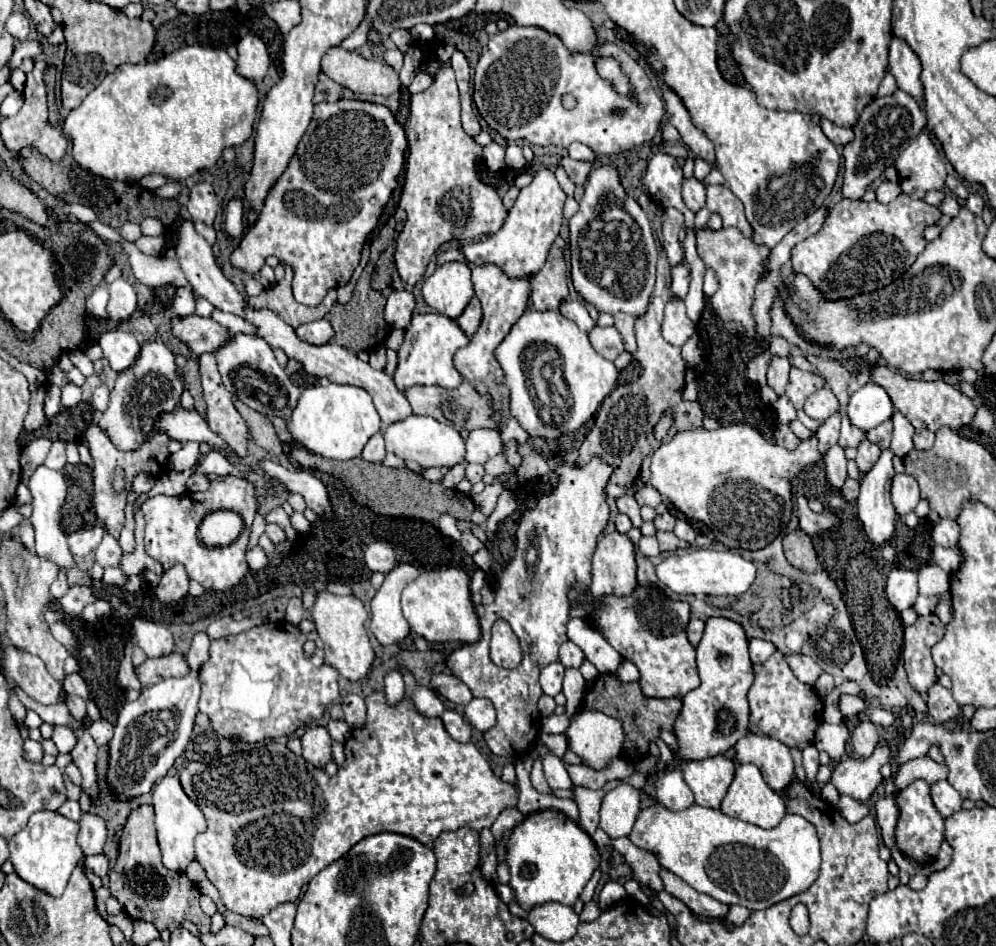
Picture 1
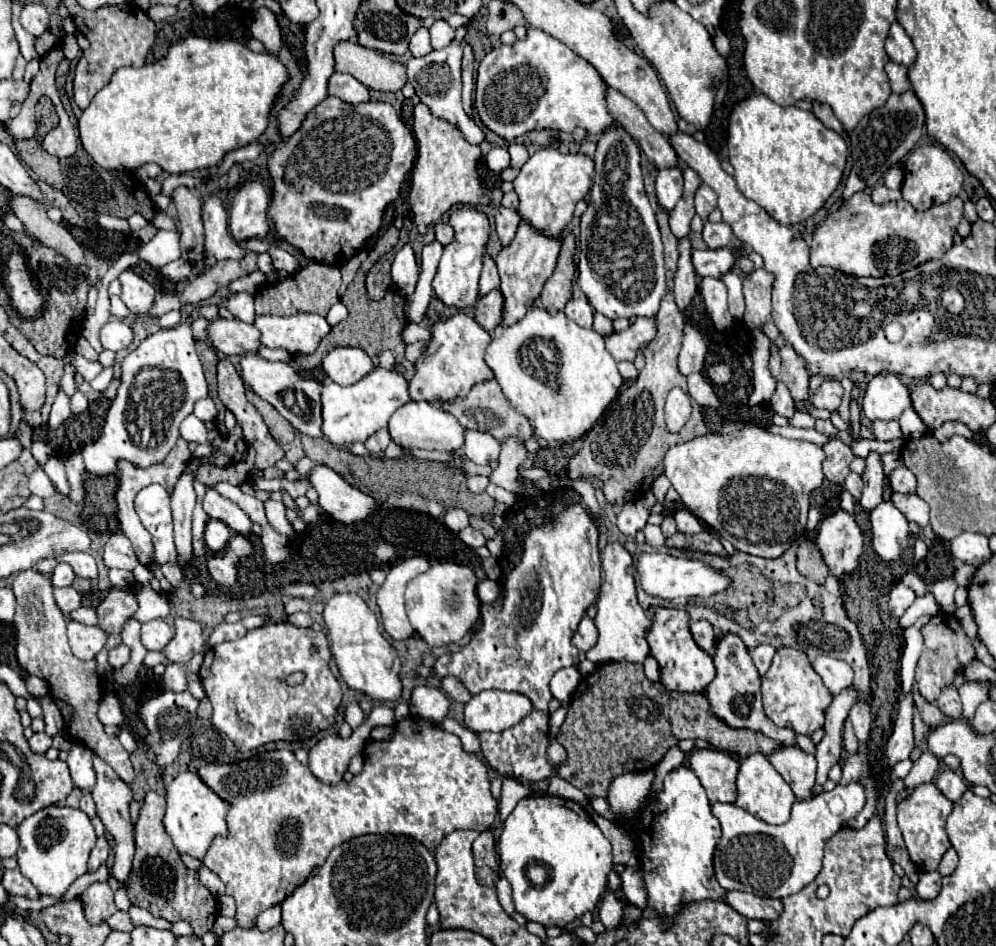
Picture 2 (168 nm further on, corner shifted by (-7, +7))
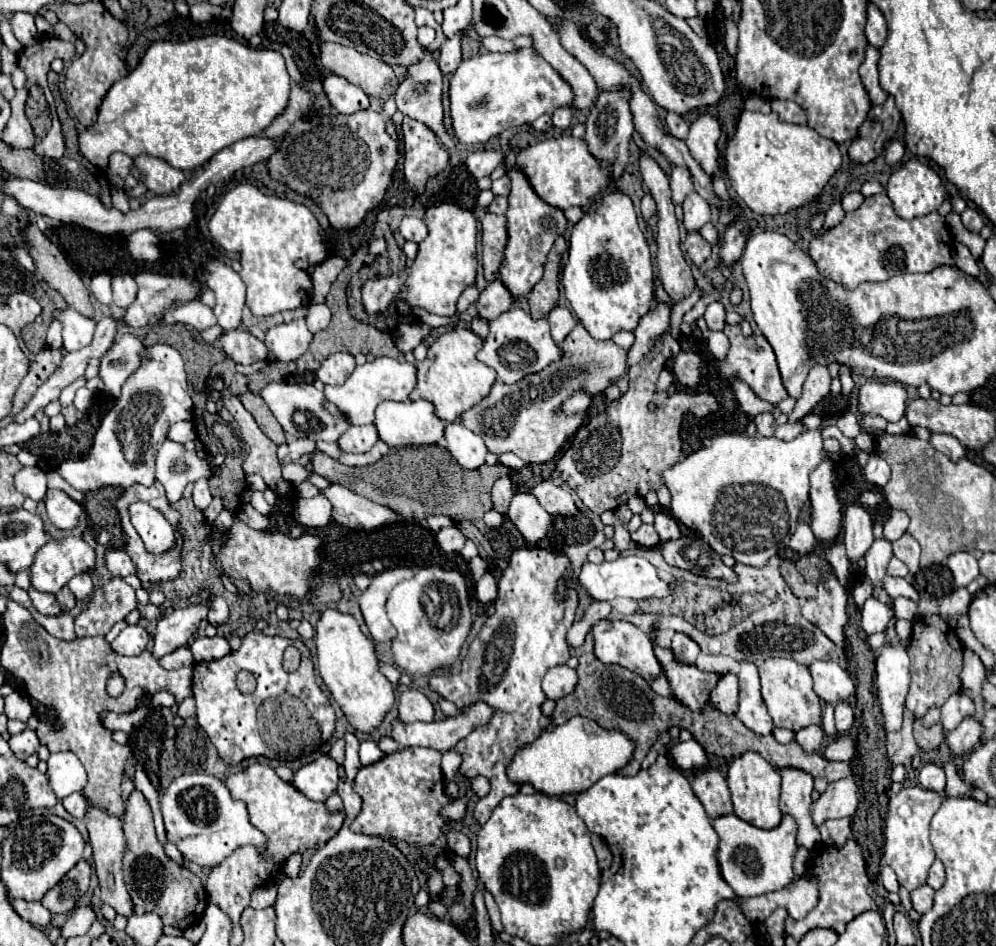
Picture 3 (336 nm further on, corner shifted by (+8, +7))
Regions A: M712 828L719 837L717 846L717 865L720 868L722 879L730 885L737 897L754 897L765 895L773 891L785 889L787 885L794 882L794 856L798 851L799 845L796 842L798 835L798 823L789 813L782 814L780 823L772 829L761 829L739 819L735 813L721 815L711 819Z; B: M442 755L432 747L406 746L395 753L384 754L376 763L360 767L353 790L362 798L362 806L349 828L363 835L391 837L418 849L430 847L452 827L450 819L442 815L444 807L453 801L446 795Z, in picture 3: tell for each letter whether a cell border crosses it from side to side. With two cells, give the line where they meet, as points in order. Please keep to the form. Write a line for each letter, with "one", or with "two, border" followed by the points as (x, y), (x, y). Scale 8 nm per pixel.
A: one
B: one

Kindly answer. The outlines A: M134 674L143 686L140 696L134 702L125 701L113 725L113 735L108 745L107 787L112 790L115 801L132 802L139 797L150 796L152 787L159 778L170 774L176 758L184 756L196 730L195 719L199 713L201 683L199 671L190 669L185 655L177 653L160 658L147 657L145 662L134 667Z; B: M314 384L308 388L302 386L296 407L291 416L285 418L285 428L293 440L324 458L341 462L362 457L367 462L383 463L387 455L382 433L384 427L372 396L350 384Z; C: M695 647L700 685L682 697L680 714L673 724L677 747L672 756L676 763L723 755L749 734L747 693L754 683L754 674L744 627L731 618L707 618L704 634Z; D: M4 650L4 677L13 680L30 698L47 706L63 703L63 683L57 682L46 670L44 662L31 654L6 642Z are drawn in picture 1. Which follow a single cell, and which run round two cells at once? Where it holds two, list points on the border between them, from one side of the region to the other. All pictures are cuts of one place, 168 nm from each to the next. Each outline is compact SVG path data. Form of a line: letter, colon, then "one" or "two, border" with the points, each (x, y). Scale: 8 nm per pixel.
A: two, border (191, 669), (181, 676), (163, 678), (144, 688)
B: two, border (381, 432), (376, 432), (364, 444), (361, 449), (361, 456)
C: one
D: one

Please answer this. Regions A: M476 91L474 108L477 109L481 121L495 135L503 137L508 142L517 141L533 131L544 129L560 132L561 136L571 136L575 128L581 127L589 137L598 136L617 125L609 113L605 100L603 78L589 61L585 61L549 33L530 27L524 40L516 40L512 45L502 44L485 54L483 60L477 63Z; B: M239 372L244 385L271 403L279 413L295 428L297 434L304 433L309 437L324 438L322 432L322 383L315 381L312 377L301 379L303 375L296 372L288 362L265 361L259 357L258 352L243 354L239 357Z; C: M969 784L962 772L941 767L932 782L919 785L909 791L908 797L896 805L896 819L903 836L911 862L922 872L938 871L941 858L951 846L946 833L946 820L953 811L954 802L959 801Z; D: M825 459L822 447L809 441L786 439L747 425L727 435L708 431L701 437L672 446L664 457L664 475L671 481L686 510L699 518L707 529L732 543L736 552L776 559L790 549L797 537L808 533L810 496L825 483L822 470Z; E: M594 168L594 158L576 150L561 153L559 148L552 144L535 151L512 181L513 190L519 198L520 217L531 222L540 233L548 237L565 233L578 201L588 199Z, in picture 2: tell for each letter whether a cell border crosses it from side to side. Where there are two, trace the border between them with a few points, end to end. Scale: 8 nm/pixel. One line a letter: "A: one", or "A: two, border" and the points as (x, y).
A: one
B: one
C: two, border (933, 781), (934, 785), (953, 802)
D: one
E: one

